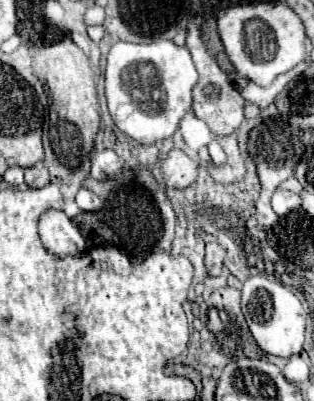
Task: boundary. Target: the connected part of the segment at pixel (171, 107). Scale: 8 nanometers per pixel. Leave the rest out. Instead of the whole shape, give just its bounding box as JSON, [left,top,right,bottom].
[105,40,197,144]

